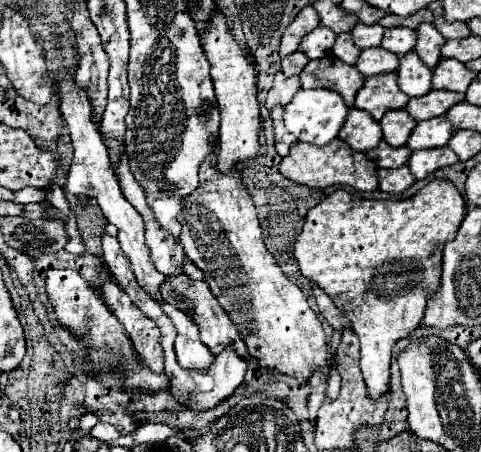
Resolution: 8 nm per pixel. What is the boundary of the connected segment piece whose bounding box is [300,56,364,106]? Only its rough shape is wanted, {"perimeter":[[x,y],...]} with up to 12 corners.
{"perimeter":[[334,56],[310,60],[302,88],[328,88],[354,104],[364,76]]}

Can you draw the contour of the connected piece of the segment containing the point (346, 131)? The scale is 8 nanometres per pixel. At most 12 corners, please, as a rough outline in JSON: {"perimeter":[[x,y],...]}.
{"perimeter":[[350,108],[338,132],[352,150],[366,152],[382,140],[366,110]]}

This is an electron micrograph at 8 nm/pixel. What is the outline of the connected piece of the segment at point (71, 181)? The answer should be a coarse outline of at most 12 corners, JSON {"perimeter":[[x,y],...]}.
{"perimeter":[[58,80],[74,158],[64,194],[98,200],[138,284],[164,282],[142,216],[120,192],[86,90]]}

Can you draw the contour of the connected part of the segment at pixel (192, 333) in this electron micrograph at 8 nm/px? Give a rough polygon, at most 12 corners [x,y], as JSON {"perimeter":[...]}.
{"perimeter":[[172,304],[162,310],[178,332],[178,364],[208,368],[214,356],[200,340],[198,324]]}

